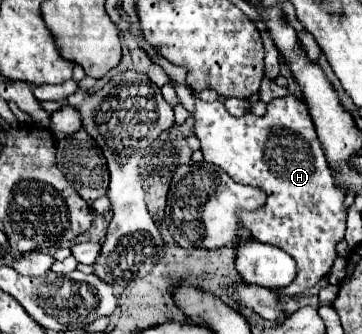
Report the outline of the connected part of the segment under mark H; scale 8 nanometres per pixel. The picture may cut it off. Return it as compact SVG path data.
M284 96L276 98L268 104L266 116L256 114L244 114L240 118L234 118L226 112L222 102L202 102L196 98L196 110L194 110L194 134L202 144L202 154L206 162L218 164L234 182L244 186L256 186L266 192L266 204L260 206L254 212L242 212L240 222L244 228L250 230L252 238L260 242L268 242L274 246L280 246L286 254L290 254L296 262L296 278L286 290L274 290L278 296L296 296L304 290L318 284L332 268L338 252L336 244L344 238L346 230L346 186L336 182L334 170L328 166L322 144L316 136L314 122L310 120L308 106L302 104L296 96Z

